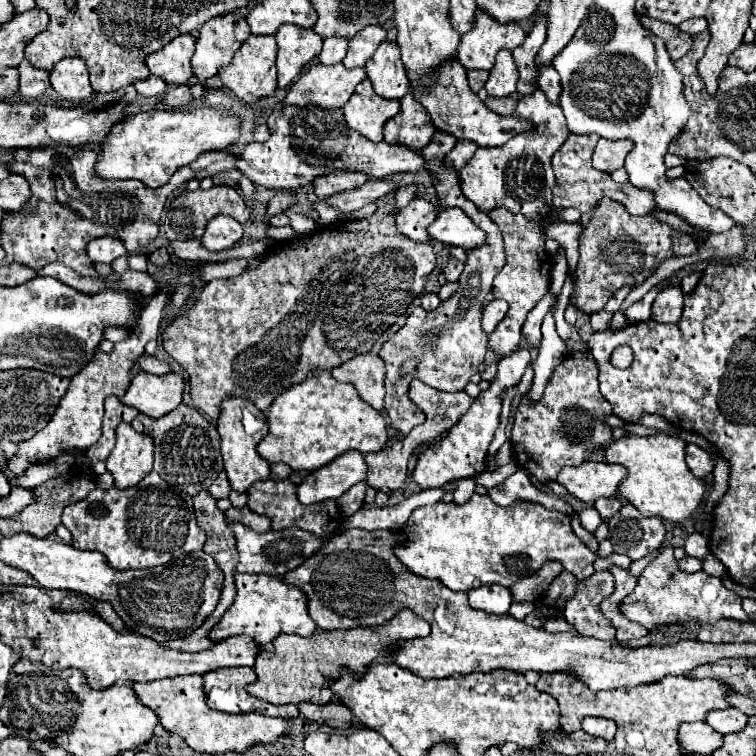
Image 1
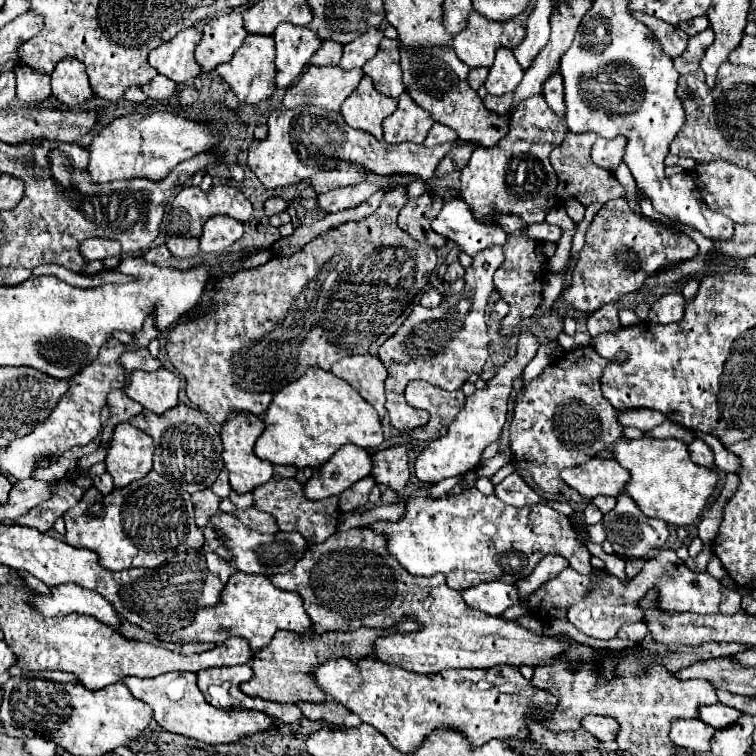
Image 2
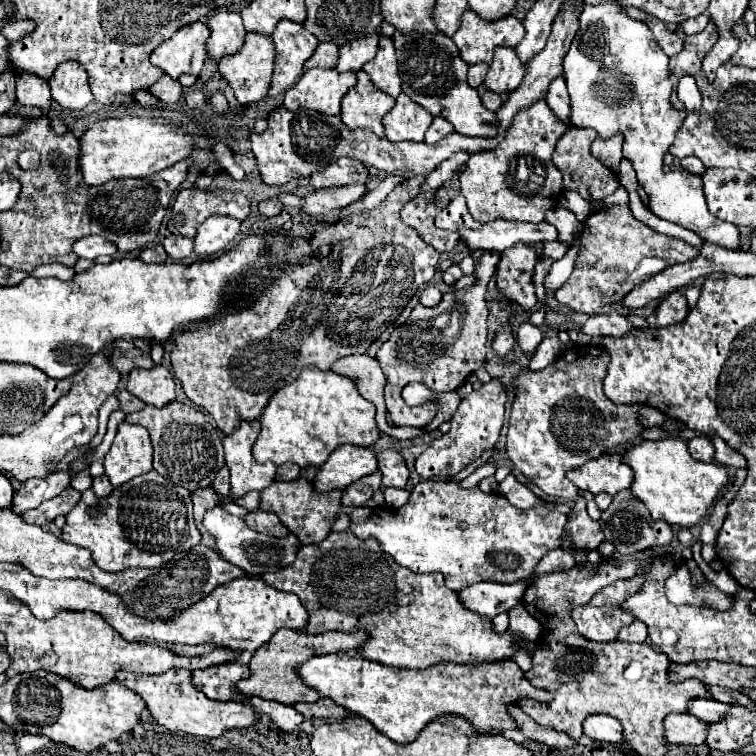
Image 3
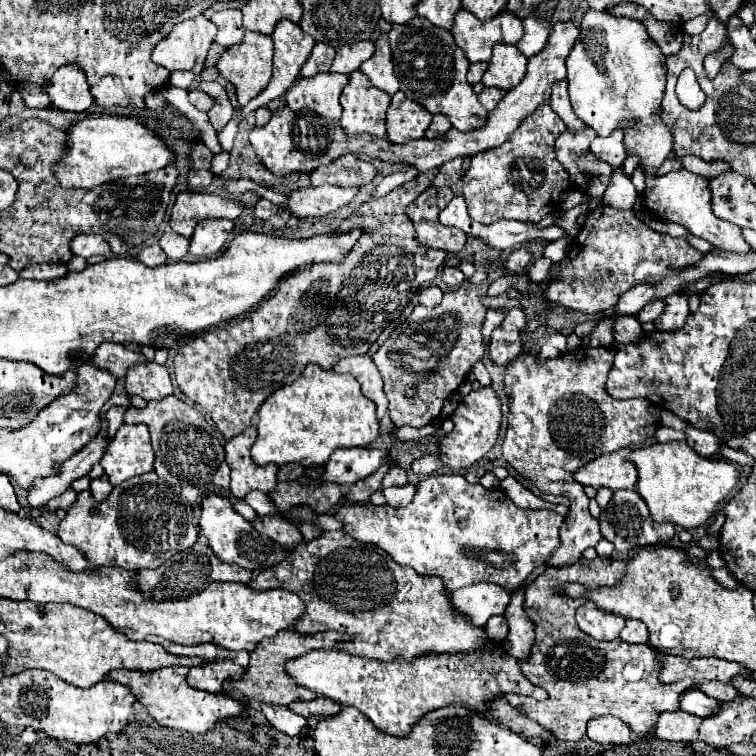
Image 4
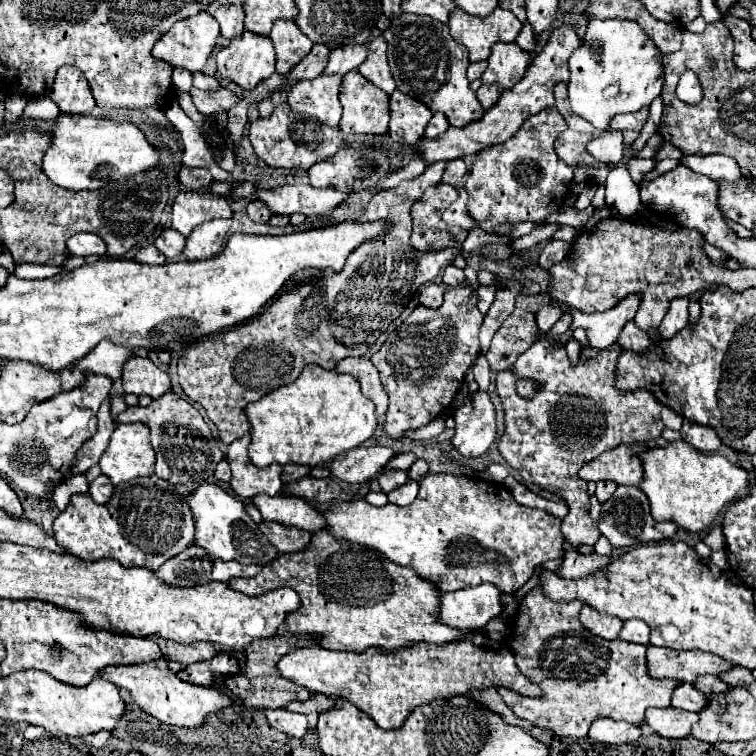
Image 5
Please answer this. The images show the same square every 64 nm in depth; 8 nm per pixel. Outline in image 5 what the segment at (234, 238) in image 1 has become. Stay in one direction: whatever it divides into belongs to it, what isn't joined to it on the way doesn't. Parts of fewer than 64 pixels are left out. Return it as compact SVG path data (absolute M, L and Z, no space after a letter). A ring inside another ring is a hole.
M210 220L198 224L192 234L186 238L184 258L188 260L208 260L220 254L226 234L230 228L230 220Z

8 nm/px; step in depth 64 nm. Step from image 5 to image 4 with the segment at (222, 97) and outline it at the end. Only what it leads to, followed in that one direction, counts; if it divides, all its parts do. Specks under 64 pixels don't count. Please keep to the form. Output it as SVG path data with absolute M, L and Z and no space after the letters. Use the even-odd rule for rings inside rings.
M190 90L190 102L192 102L198 110L208 112L208 110L214 106L216 100L214 100L210 94L202 92L202 90Z

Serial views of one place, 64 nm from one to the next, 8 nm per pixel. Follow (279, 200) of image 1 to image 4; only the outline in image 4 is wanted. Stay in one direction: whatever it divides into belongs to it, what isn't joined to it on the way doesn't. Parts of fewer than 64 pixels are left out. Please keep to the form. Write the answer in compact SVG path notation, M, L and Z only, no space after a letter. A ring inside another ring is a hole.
M260 198L260 200L254 204L252 214L254 214L254 218L258 218L258 220L268 220L268 218L274 216L278 210L280 210L280 208L278 208L276 204L272 204L272 202Z

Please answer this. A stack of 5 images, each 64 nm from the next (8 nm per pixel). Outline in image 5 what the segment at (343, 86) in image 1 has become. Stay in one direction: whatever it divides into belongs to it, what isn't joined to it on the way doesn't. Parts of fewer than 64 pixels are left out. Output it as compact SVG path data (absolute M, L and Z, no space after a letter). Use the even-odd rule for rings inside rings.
M320 74L314 80L300 80L288 88L288 104L292 112L304 112L318 118L330 128L338 128L342 104L338 100L342 78Z

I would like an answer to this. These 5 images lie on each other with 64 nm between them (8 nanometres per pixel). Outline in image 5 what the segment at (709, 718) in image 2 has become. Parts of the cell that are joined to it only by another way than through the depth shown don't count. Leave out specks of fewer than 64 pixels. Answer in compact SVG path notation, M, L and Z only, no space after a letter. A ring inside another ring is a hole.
M682 682L672 692L672 706L698 712L706 704L706 694L700 694L692 684Z

